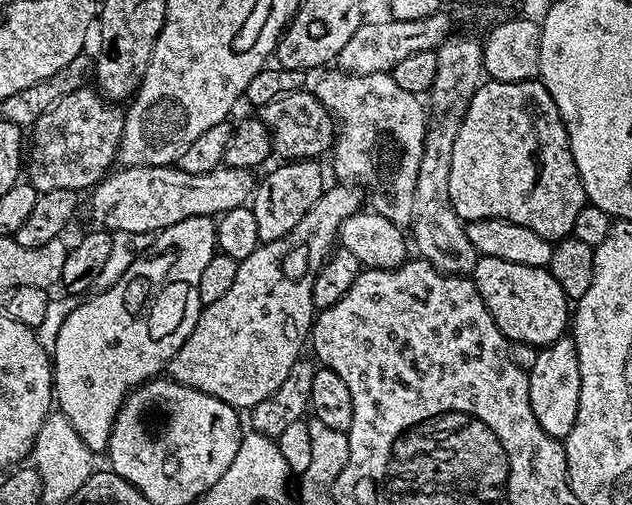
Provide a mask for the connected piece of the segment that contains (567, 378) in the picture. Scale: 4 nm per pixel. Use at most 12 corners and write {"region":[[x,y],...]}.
{"region":[[573,338],[541,348],[528,374],[540,429],[565,441],[580,409]]}

